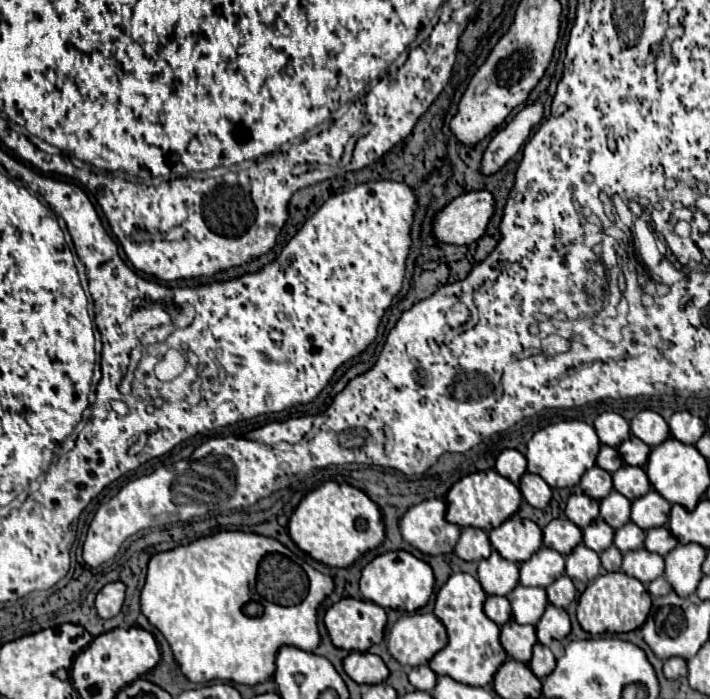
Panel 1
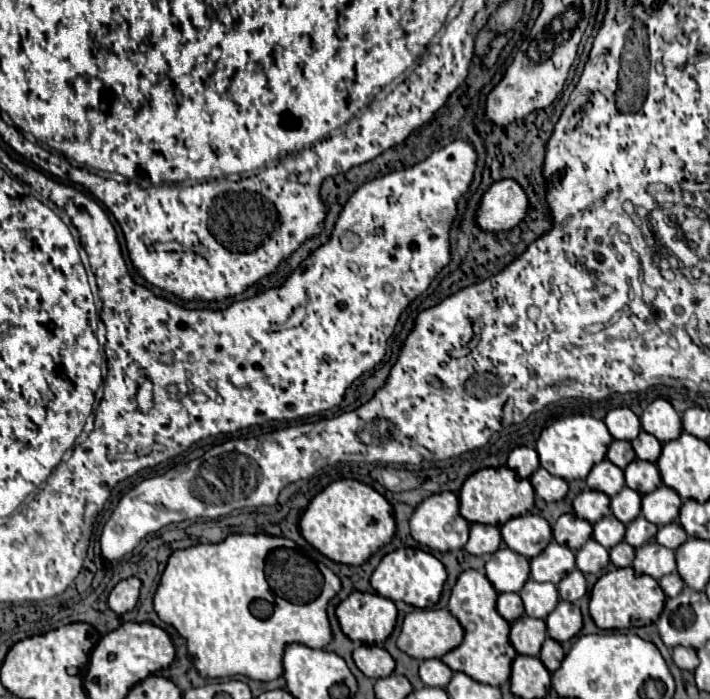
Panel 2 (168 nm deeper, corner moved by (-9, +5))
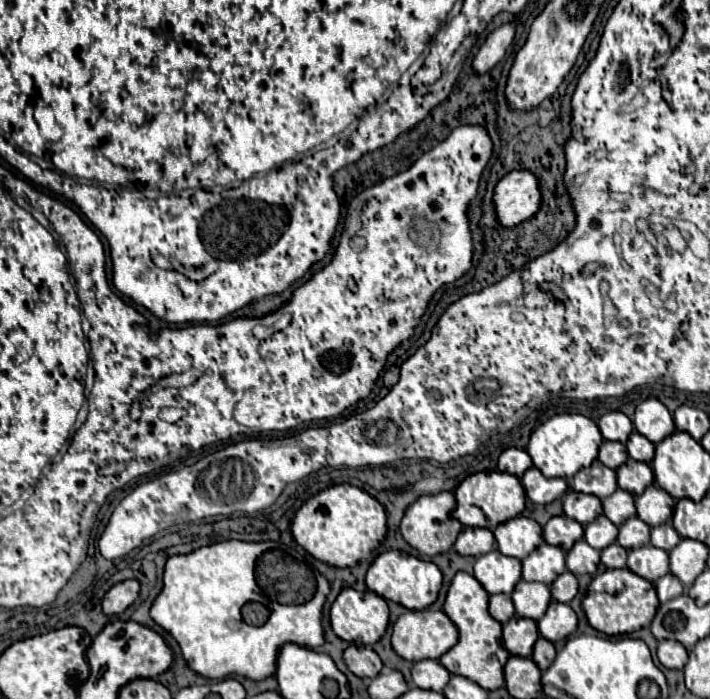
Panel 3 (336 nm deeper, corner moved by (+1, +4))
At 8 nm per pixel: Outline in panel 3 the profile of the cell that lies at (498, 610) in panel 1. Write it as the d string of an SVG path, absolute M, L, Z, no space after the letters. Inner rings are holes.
M491 595L489 597L489 613L499 621L507 623L515 615L515 607L509 595Z

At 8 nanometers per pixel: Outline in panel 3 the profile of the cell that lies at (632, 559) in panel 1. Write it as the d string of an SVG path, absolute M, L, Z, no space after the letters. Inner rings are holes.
M643 545L629 551L627 569L647 581L657 581L659 577L669 573L669 555L653 545Z

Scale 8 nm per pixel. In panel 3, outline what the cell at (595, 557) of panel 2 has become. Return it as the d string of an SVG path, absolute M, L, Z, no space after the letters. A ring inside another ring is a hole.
M581 539L571 547L571 551L565 557L565 563L567 563L567 569L573 571L575 575L583 575L583 573L593 575L599 565L599 551Z

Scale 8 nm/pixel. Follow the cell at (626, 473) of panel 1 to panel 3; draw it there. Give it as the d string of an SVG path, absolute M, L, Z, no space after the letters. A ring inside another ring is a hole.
M633 459L623 463L615 473L619 487L633 495L641 495L641 491L645 491L645 487L649 487L655 481L651 467L647 463L637 463Z

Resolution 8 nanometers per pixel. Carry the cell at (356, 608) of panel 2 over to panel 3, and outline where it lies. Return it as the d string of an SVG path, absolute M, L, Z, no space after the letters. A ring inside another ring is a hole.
M343 589L335 603L331 605L331 627L337 637L343 641L349 641L353 645L373 645L377 643L385 629L389 625L389 609L387 601L371 591L355 591L355 589Z

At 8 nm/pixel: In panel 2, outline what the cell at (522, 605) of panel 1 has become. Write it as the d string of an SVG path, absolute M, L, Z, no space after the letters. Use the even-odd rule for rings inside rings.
M533 578L525 582L519 596L523 598L525 614L531 618L547 618L547 614L551 614L551 610L559 604L557 586L551 582L535 582Z

